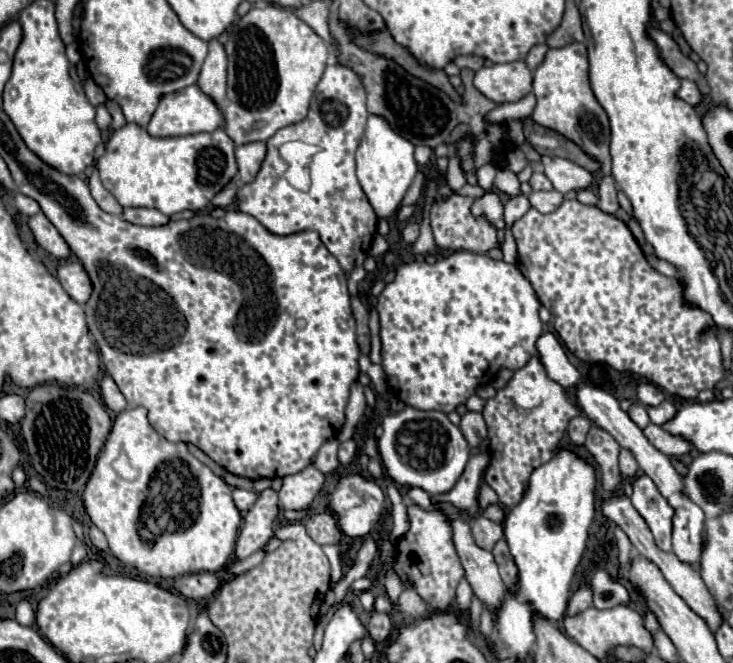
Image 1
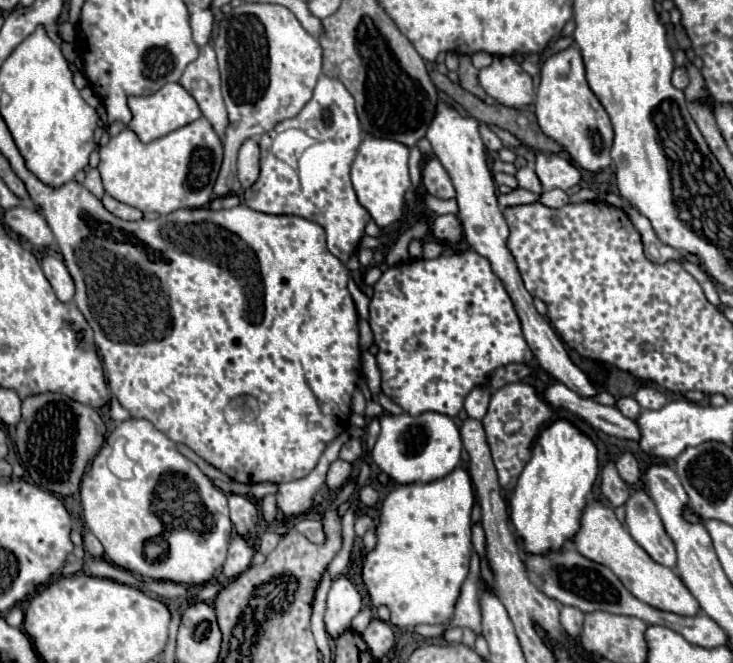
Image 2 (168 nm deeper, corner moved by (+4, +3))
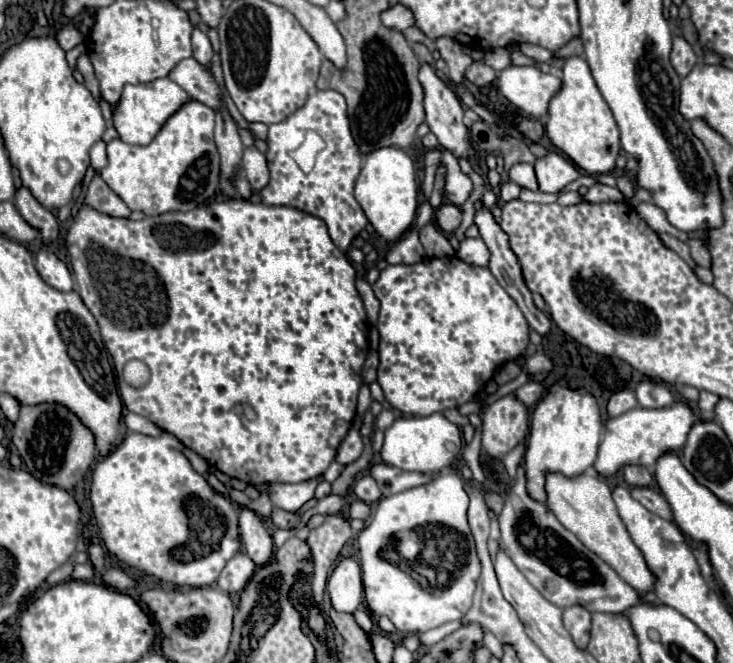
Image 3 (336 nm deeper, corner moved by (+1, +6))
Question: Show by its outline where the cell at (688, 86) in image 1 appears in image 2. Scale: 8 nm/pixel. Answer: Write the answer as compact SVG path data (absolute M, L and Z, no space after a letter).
M674 67L672 85L678 87L678 89L686 89L686 85L688 85L688 71L686 71L686 67Z

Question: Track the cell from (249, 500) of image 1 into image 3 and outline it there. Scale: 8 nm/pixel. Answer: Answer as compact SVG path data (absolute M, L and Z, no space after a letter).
M241 508L239 512L239 534L247 556L255 562L255 566L263 566L271 560L273 554L273 538L265 530L261 516L249 508Z

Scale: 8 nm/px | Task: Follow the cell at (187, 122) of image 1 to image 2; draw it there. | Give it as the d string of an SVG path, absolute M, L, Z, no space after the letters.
M166 83L160 91L152 95L128 97L128 107L132 111L132 121L128 123L128 129L134 131L142 143L164 137L166 133L184 127L200 117L198 103L192 99L192 95L188 95L188 91L184 91L184 87L180 87L180 83Z

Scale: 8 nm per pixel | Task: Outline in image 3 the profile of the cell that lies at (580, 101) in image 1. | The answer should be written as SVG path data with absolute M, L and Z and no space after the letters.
M571 56L565 60L561 72L563 72L563 82L559 92L549 102L549 112L545 122L549 140L587 174L603 174L613 170L621 150L619 128L589 72L589 64L581 56Z

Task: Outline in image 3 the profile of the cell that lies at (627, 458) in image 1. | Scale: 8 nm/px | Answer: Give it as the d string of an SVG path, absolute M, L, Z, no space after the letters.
M625 466L623 476L629 486L649 486L653 482L653 476L645 466Z

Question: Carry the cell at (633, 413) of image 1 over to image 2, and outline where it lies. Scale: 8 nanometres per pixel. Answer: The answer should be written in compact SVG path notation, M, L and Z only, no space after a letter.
M620 397L616 401L616 409L626 415L628 419L636 419L636 415L640 415L640 405L636 403L634 397Z

